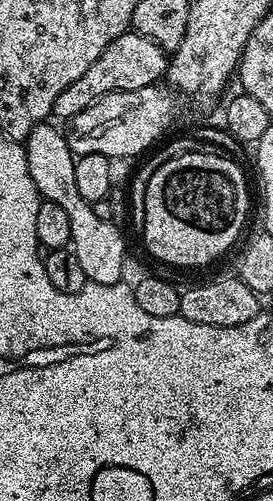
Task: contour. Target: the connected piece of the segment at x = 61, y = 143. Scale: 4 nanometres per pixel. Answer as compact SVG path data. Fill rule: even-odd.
M51 121L38 123L29 133L25 141L25 157L29 165L29 177L33 177L33 185L37 185L43 199L53 201L53 205L61 205L69 217L69 233L71 242L69 249L77 253L77 262L85 272L88 283L97 285L113 285L124 278L123 266L127 263L127 243L119 232L118 222L101 221L97 213L93 213L91 204L77 193L77 177L73 174L76 156L72 155L67 136L62 130L54 127Z

